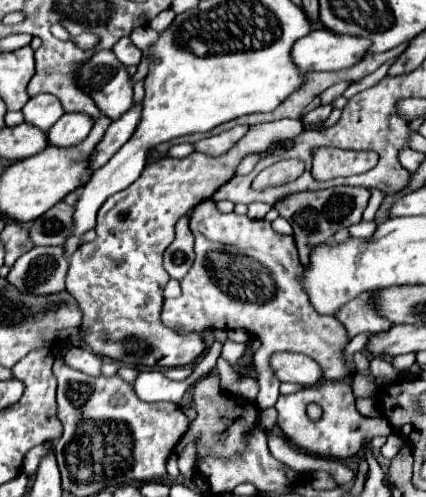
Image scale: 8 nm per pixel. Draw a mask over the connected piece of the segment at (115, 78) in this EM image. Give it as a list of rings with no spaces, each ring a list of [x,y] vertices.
[[[110,50],[92,56],[80,72],[80,84],[94,98],[96,106],[112,120],[118,120],[134,102],[130,74]]]

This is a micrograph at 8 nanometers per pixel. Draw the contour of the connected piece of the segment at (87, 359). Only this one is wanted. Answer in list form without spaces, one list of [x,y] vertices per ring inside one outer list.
[[[70,348],[66,354],[64,354],[64,360],[68,366],[76,368],[76,370],[82,370],[84,374],[92,374],[92,376],[98,376],[102,374],[100,368],[102,368],[102,358],[98,358],[92,350],[88,348]]]

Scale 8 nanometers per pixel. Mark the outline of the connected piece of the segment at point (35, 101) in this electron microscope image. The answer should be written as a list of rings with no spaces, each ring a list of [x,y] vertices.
[[[36,94],[36,98],[30,98],[26,102],[22,112],[28,124],[50,130],[52,124],[56,124],[58,118],[64,114],[64,108],[54,94]]]

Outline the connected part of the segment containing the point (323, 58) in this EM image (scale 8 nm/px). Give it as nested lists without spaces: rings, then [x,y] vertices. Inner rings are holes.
[[[312,30],[292,48],[292,58],[302,72],[344,70],[358,64],[370,48],[362,36],[340,36],[330,30]]]

